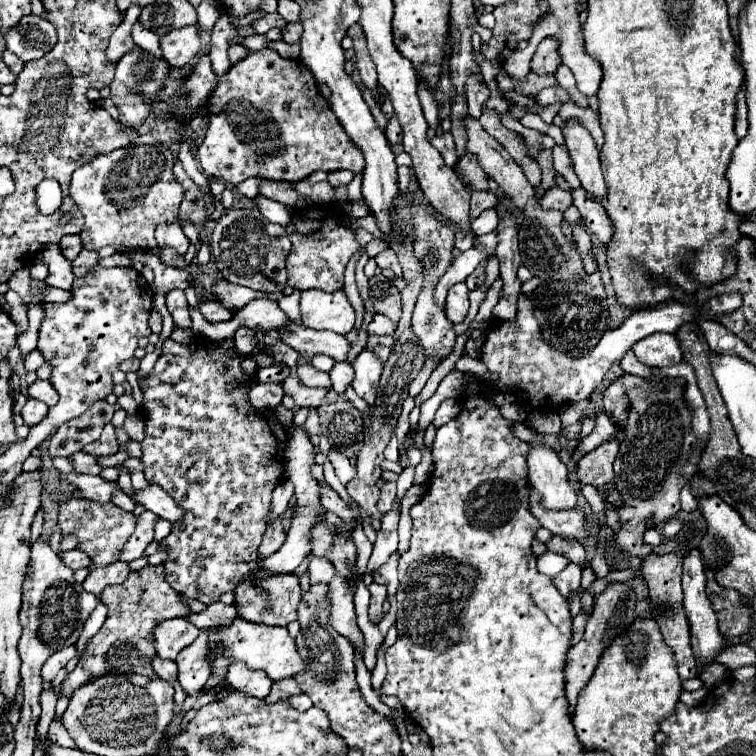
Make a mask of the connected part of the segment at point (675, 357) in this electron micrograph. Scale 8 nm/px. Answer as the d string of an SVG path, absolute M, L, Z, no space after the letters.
M652 333L638 341L632 351L644 365L670 367L682 361L682 351L676 335L672 333Z

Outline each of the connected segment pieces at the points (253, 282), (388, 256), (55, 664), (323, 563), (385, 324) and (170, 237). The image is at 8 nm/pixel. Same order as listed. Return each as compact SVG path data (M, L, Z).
M256 207L228 209L214 227L210 253L222 277L230 283L264 293L282 291L286 287L286 257L290 253L290 237L282 225L270 223Z
M386 249L386 251L382 251L380 255L376 255L376 263L378 263L378 267L382 267L382 269L392 269L398 277L402 275L402 267L400 267L398 257L396 257L396 253L394 253L392 249Z
M64 647L60 651L56 651L42 667L42 681L52 681L56 677L56 673L66 667L66 663L76 655L76 647Z
M312 559L308 565L308 575L310 575L310 585L328 585L336 571L332 569L332 563L328 559Z
M374 315L372 323L368 325L368 335L394 335L396 325L384 317L384 315Z
M178 223L160 225L156 229L156 241L158 241L158 245L190 245L190 241L186 239L186 235Z

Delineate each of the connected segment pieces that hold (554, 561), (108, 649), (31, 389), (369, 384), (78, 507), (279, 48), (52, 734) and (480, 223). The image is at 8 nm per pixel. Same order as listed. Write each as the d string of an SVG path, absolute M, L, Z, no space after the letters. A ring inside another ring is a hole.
M548 551L548 553L544 553L544 555L538 557L538 571L544 573L544 575L548 575L548 577L554 577L554 575L560 573L566 565L568 565L568 561L566 561L562 555L552 553L552 551Z
M164 563L160 565L146 565L140 571L132 571L122 585L110 585L102 591L100 601L108 607L108 617L100 631L86 643L82 657L74 671L66 673L62 681L62 697L72 697L76 689L102 677L102 673L122 673L122 675L144 675L152 677L152 657L156 657L154 647L154 629L164 619L172 617L186 617L190 607L184 603L182 595L176 593L164 581Z
M34 381L32 385L28 385L28 395L32 399L38 399L38 401L44 401L48 407L56 405L58 403L58 393L56 389L52 387L50 381Z
M362 351L356 359L354 359L354 381L352 387L354 391L368 403L374 405L376 403L376 385L380 383L380 373L382 373L382 365L380 361L376 361L378 357L374 357L374 353L370 351Z
M68 497L58 503L58 527L62 531L62 537L78 537L80 549L94 561L96 567L104 567L118 561L120 549L136 527L136 517L128 511L122 511L114 503L94 503L88 499Z
M278 41L278 43L270 43L268 47L274 49L280 57L290 59L290 61L294 61L294 59L300 57L300 47L298 47L298 45L286 45L284 41Z
M53 720L48 731L48 739L66 748L76 748L74 741L59 720Z
M488 209L488 211L480 213L480 217L476 217L472 221L472 229L478 229L478 235L494 231L496 225L498 225L498 211L496 209Z

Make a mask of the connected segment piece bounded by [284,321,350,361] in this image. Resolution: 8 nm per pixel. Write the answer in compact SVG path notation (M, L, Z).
M286 321L286 327L290 327L292 333L284 337L284 343L298 353L324 353L334 361L346 361L350 343L344 335L332 331L314 331L308 327L294 327L292 321Z

